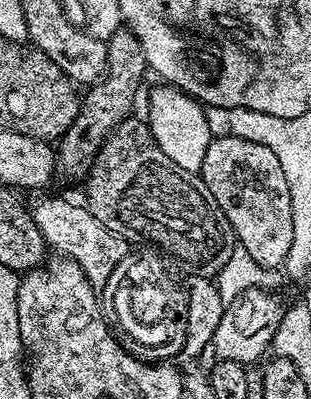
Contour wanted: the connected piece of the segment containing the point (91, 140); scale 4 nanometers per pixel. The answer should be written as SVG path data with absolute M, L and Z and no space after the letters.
M121 28L107 41L108 62L101 80L91 85L75 113L74 122L59 139L55 151L55 171L68 180L81 181L89 175L90 168L102 148L103 142L131 112L144 76L148 74L143 50L129 29Z

